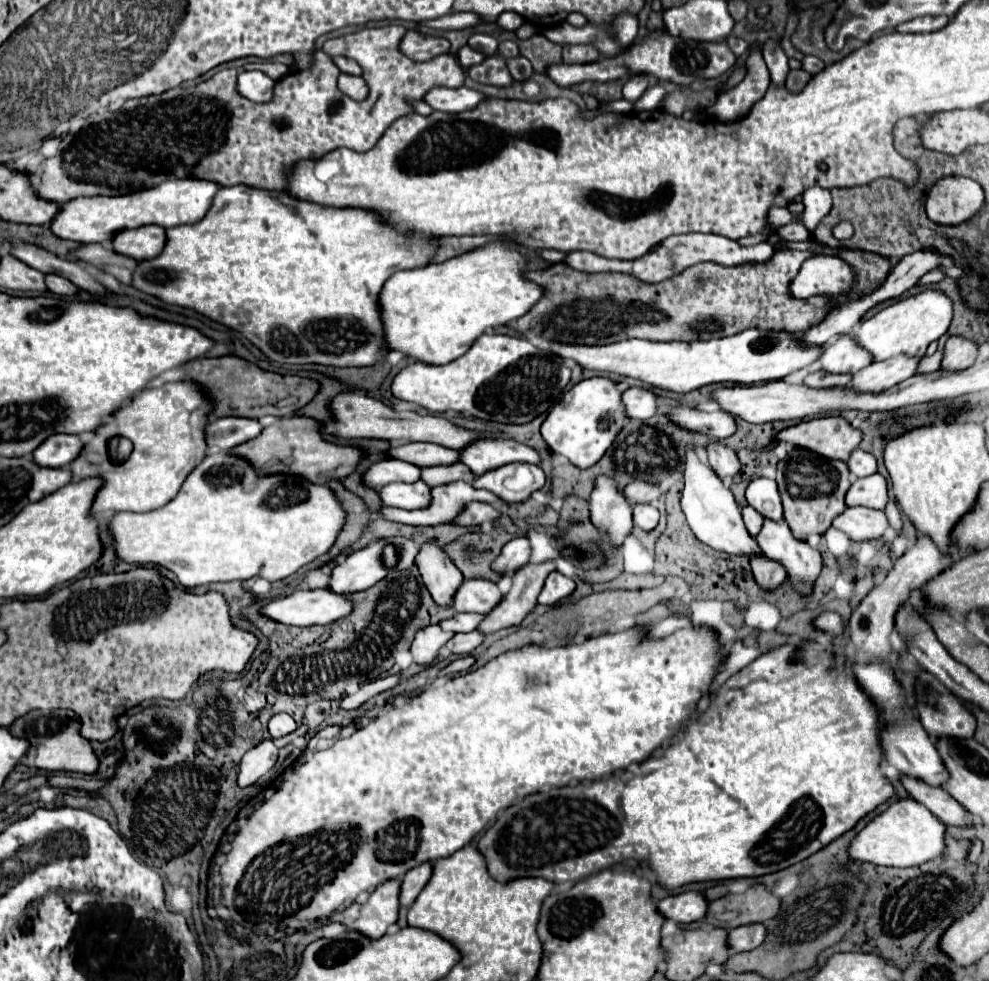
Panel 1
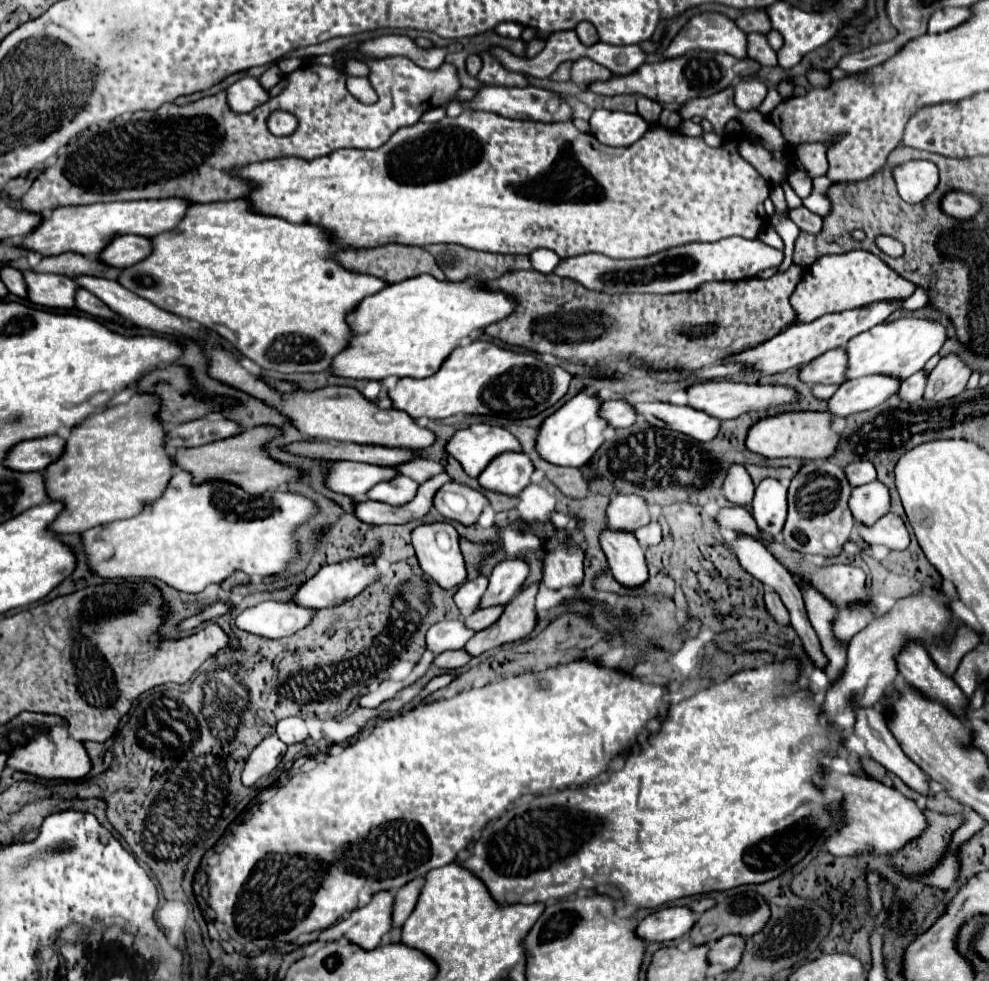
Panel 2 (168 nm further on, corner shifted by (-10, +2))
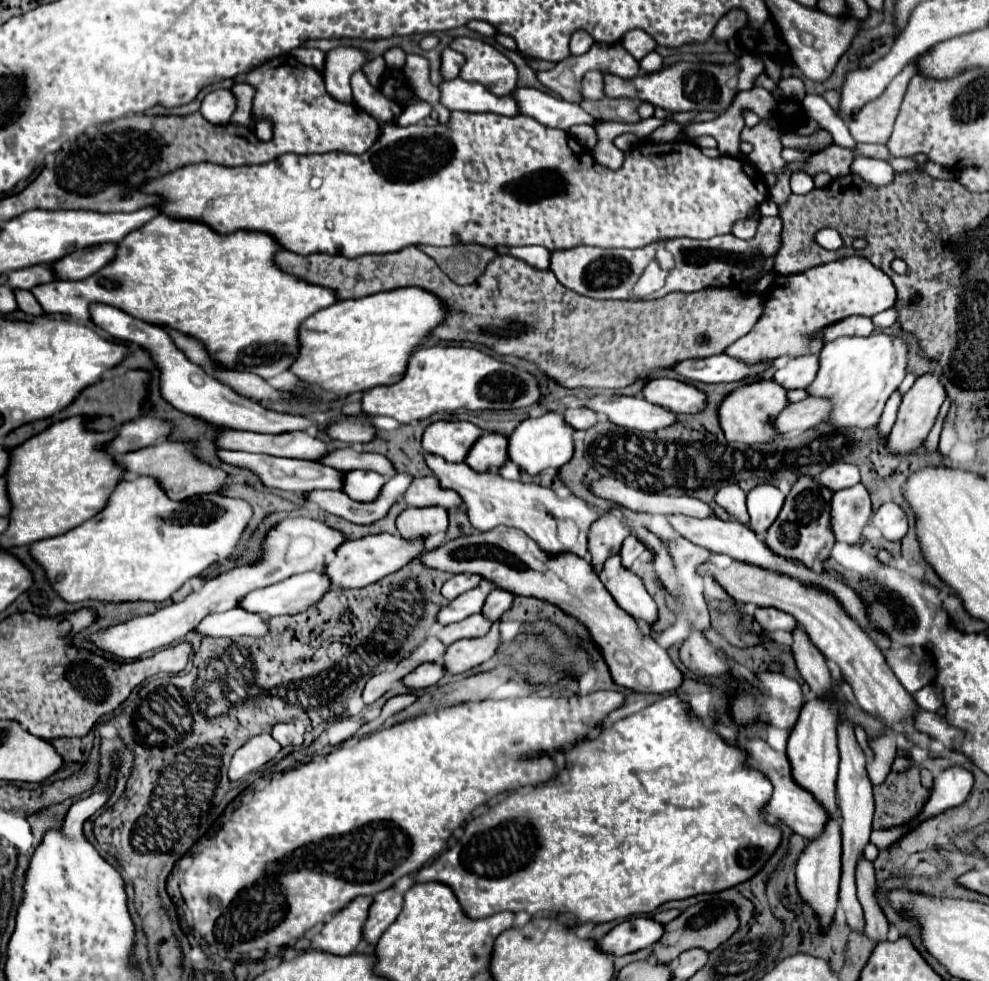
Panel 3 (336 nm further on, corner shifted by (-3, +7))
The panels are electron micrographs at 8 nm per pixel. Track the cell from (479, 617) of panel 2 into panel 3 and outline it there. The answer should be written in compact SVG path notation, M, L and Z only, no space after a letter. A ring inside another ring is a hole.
M493 589L481 609L481 613L485 613L485 617L489 617L489 621L497 621L501 619L501 615L511 607L511 601L513 601L513 595L509 591L503 591L503 589Z

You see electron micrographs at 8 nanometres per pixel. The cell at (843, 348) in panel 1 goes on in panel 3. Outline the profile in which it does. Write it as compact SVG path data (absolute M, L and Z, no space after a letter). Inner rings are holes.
M809 353L809 357L789 359L787 365L777 369L773 379L785 389L805 389L817 377L817 357Z

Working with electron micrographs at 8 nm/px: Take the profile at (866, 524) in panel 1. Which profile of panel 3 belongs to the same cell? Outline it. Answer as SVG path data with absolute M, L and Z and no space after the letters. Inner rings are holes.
M883 503L873 513L871 523L883 533L883 537L887 541L899 541L899 539L903 539L905 533L907 533L907 529L909 529L905 513L895 503Z

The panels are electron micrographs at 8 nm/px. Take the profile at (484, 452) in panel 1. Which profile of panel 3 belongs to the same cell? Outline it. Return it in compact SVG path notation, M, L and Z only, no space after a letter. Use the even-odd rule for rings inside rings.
M437 421L425 429L423 435L423 449L427 453L437 453L439 457L445 457L445 461L465 461L469 449L477 443L477 439L485 431L469 421Z

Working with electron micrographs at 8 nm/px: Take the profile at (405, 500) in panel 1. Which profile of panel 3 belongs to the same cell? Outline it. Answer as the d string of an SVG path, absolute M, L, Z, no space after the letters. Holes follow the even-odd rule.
M349 471L345 475L345 493L355 501L373 501L381 493L381 485L385 485L385 477L375 471Z

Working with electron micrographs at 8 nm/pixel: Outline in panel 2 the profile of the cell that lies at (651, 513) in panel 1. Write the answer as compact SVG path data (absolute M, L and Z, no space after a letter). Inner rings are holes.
M652 522L652 524L648 524L648 526L642 526L642 530L636 530L634 536L638 538L638 542L640 542L644 548L648 548L648 546L660 544L660 540L662 540L662 530L660 530L660 526L658 526L656 522Z

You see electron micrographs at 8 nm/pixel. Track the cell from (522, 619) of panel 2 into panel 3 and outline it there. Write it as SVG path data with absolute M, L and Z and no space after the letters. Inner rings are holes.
M495 621L485 637L461 639L461 641L453 643L443 657L443 661L445 661L443 665L447 667L447 673L463 673L463 671L487 661L497 651L499 641L501 641L499 625L501 625L501 621Z

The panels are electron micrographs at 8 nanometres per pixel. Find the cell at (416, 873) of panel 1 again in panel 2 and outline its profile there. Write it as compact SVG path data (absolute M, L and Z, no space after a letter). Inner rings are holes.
M416 878L416 882L408 882L406 886L402 886L396 896L394 896L394 908L392 908L392 926L402 926L402 922L412 914L416 902L418 902L418 894L422 890L422 878Z

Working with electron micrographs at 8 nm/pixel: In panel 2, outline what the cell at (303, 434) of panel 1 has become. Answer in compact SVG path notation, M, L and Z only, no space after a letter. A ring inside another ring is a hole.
M270 426L248 428L248 430L242 430L236 436L216 440L216 442L210 442L206 446L178 448L172 454L172 460L174 460L174 466L178 470L186 470L186 472L192 474L194 484L204 484L204 482L210 482L210 480L224 480L224 482L240 486L244 492L256 496L256 494L262 494L266 490L278 490L278 488L286 486L290 480L300 476L298 470L282 466L262 452L262 444L268 438L274 438L278 434L280 432L276 428L270 428Z

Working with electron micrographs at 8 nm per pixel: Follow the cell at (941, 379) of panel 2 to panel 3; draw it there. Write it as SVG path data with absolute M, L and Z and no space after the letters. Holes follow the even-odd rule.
M935 373L921 375L915 381L915 385L903 395L903 403L899 407L897 421L895 421L895 425L891 429L891 435L889 435L889 449L893 449L893 453L915 451L925 441L925 437L929 435L929 431L931 431L931 427L935 423L935 417L939 413L939 407L945 401L945 397L947 397L947 391L939 383L939 377Z

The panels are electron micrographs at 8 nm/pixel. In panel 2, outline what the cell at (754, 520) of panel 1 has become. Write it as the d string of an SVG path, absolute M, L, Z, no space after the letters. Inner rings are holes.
M742 506L720 508L718 514L714 516L714 522L722 530L732 530L740 534L760 534L760 528L756 526L756 522L752 522L752 514Z

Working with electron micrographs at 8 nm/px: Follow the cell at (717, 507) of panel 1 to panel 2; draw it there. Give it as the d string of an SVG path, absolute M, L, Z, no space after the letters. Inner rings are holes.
M732 534L730 540L728 540L728 546L736 552L740 564L744 566L744 570L748 570L754 578L758 578L764 586L772 588L774 592L780 594L780 600L784 602L786 610L790 612L790 624L792 628L796 630L796 636L800 638L802 646L804 646L804 652L808 654L808 658L812 660L812 664L818 668L818 670L824 670L828 666L828 658L826 654L822 652L822 646L820 646L820 640L814 632L814 628L810 626L810 620L808 620L808 614L806 614L806 608L804 608L804 600L802 600L802 592L800 588L796 586L796 582L792 582L792 578L788 578L788 574L784 574L784 568L776 562L776 558L772 558L772 554L768 554L768 550L764 550L764 546L760 546L756 542L756 538L752 536L746 536L746 534Z

